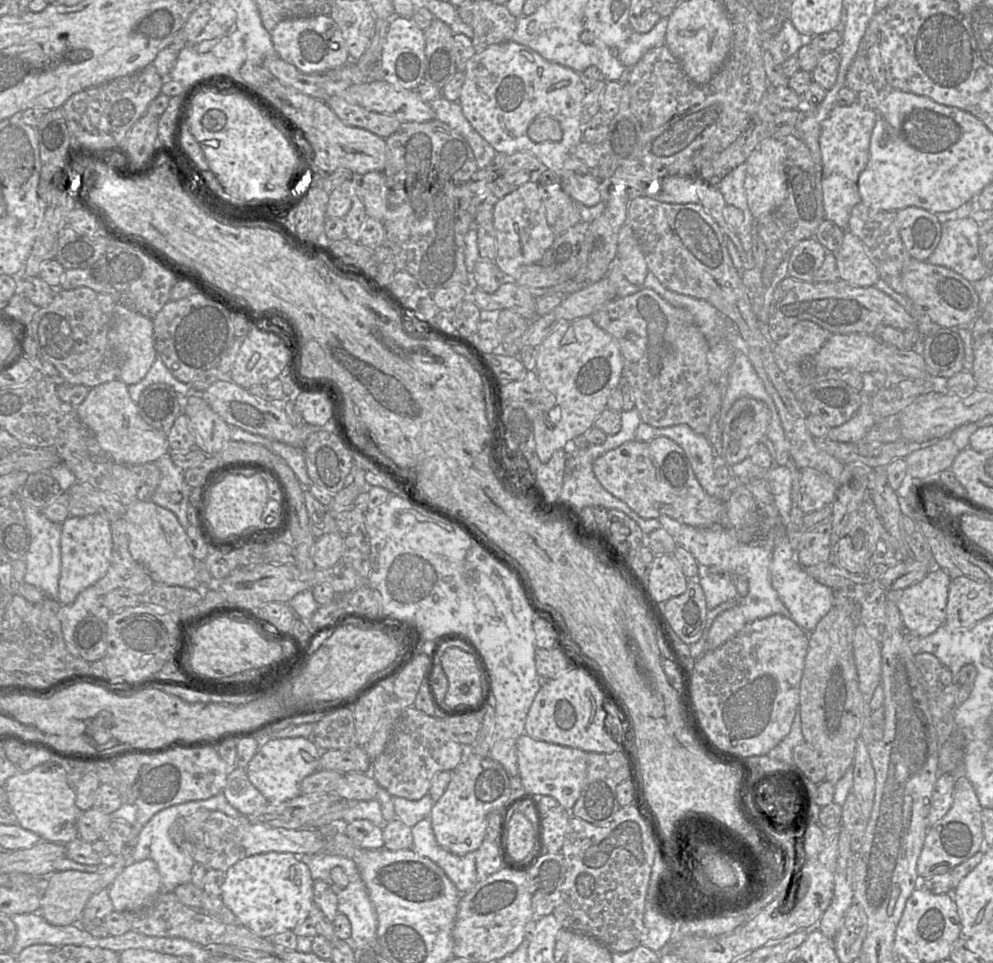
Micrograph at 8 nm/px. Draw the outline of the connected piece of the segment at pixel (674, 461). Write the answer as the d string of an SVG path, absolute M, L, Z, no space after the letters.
M660 436L646 442L627 441L595 459L592 471L605 490L642 518L657 519L666 515L694 527L730 528L743 543L758 544L752 534L757 504L748 489L738 485L725 502L708 495L698 482L684 450L668 437Z

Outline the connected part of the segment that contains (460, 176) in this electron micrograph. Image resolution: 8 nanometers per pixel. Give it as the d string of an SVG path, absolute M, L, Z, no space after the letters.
M431 120L428 122L423 122L423 123L417 123L417 122L403 122L401 123L401 125L399 126L399 128L392 134L390 135L388 138L385 139L386 142L386 163L385 163L385 167L383 170L383 175L385 177L386 180L386 186L387 186L387 190L388 190L388 207L387 207L387 211L386 214L384 216L384 219L382 221L383 226L384 226L384 230L385 230L385 237L384 237L384 242L383 242L383 247L387 247L389 248L395 258L395 265L397 266L397 272L398 271L405 271L407 273L409 273L410 275L412 275L419 288L426 290L429 294L434 294L436 291L442 289L442 288L446 288L452 284L456 284L456 283L460 283L463 285L467 285L467 283L469 283L471 285L471 298L472 298L472 292L474 291L475 288L477 288L474 284L473 284L473 278L472 278L472 273L469 273L466 265L465 265L465 235L466 233L472 229L472 228L476 228L475 227L475 216L476 216L476 212L478 210L478 207L482 204L482 203L490 203L493 206L504 196L506 196L507 194L511 193L512 191L514 191L515 189L517 189L520 185L522 185L523 183L530 181L530 180L534 180L538 182L538 176L539 174L529 174L529 172L526 171L517 171L517 172L504 172L503 174L501 174L497 179L495 179L493 182L490 182L486 185L486 187L480 192L480 193L475 193L472 192L469 188L468 188L468 181L469 179L472 177L472 175L479 169L477 163L476 163L476 159L473 153L473 150L471 149L470 145L468 144L468 142L466 141L466 139L455 129L451 128L449 125L439 121L439 120Z

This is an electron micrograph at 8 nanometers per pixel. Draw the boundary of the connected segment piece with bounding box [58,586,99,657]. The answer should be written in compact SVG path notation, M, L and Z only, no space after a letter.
M90 586L83 590L73 603L61 605L58 610L58 619L61 622L67 650L74 657L79 657L79 652L73 640L75 627L82 619L90 615L90 610L98 597L93 586Z

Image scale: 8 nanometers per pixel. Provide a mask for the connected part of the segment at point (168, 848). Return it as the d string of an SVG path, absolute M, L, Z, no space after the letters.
M221 792L205 800L189 801L159 811L141 829L137 836L136 845L132 851L132 860L129 862L139 862L146 859L153 860L161 878L161 892L173 892L177 886L189 883L192 880L191 872L196 862L188 853L174 843L170 836L170 825L177 818L190 815L197 810L219 811L230 817L238 817L241 815Z

